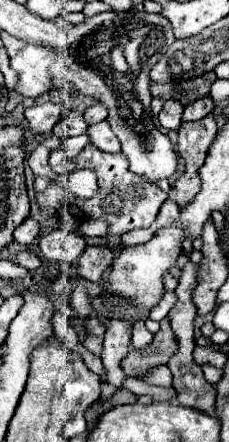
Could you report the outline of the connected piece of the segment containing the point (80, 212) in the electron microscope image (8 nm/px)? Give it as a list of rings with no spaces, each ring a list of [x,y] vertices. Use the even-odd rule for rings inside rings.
[[[91,143],[77,157],[65,157],[63,149],[53,151],[49,155],[49,165],[53,169],[55,183],[51,187],[47,187],[43,193],[37,193],[37,205],[41,209],[41,215],[45,215],[47,219],[53,219],[55,223],[59,223],[63,211],[67,211],[69,215],[73,215],[77,219],[105,219],[109,223],[109,231],[103,239],[105,239],[105,245],[111,249],[117,249],[121,245],[123,233],[133,231],[133,229],[151,227],[153,221],[157,219],[159,207],[167,199],[167,193],[161,191],[157,185],[147,183],[145,179],[139,179],[139,175],[129,171],[129,163],[123,153],[103,153],[97,147],[93,147]],[[77,169],[93,169],[97,173],[99,193],[95,197],[85,199],[85,201],[81,201],[77,197],[67,199],[67,179],[65,177]]]

